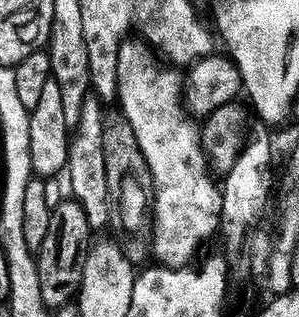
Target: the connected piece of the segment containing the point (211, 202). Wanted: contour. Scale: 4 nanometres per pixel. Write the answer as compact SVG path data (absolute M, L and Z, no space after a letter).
M131 39L124 42L124 45L119 48L115 76L117 105L123 108L122 120L127 121L129 127L133 127L133 135L137 135L137 147L141 147L141 155L145 155L145 163L149 163L149 171L155 184L151 239L154 260L159 260L156 262L163 267L183 267L198 251L199 244L209 240L220 228L219 216L223 195L220 186L207 168L207 161L204 159L203 148L199 142L198 128L194 124L190 125L192 122L185 114L180 74L159 73L155 61L157 62L156 54L140 40Z

